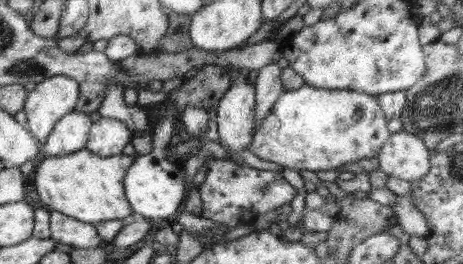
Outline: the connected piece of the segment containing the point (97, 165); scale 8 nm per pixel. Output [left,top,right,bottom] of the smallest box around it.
[31,148,135,222]

